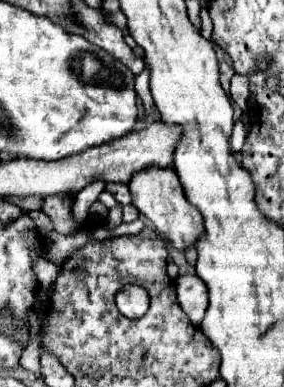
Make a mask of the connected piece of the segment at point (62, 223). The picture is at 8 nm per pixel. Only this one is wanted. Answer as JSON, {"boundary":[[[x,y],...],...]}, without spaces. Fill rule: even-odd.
{"boundary":[[[69,194],[45,196],[45,204],[43,204],[41,210],[51,218],[55,230],[61,232],[61,234],[71,234],[71,232],[75,232],[73,216],[71,216],[73,202],[75,202],[75,196],[69,196]]]}

